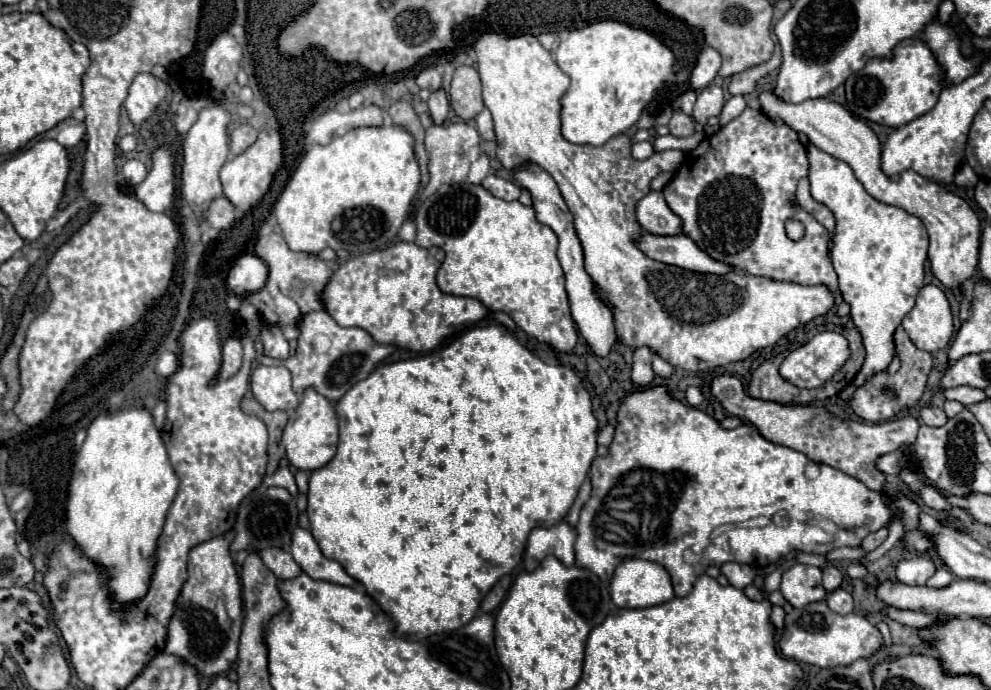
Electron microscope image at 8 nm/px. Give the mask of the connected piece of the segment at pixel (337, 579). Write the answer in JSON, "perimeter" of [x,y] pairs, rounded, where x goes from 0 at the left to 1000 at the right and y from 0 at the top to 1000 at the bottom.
{"perimeter":[[[299,765],[295,774],[295,809],[317,841],[331,841],[337,846],[359,849],[359,841],[351,835],[349,826],[339,812],[331,812],[323,800],[319,783],[307,765]]]}

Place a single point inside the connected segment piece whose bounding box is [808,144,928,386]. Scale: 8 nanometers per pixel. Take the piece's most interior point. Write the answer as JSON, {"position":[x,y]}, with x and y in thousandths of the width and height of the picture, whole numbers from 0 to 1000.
{"position":[887,364]}

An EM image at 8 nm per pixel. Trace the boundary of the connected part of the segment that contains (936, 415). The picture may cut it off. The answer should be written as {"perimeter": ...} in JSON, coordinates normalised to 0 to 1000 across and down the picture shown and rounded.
{"perimeter":[[[930,588],[928,591],[928,606],[936,617],[953,617],[955,609],[957,609],[957,603],[953,600],[953,594],[945,591],[945,588]]]}

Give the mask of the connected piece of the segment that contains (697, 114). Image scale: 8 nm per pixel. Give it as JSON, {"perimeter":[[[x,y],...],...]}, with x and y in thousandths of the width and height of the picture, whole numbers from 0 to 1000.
{"perimeter":[[[716,122],[708,133],[704,133],[704,145],[700,151],[700,174],[712,180],[716,168],[725,168],[731,154],[731,133],[727,125]]]}

